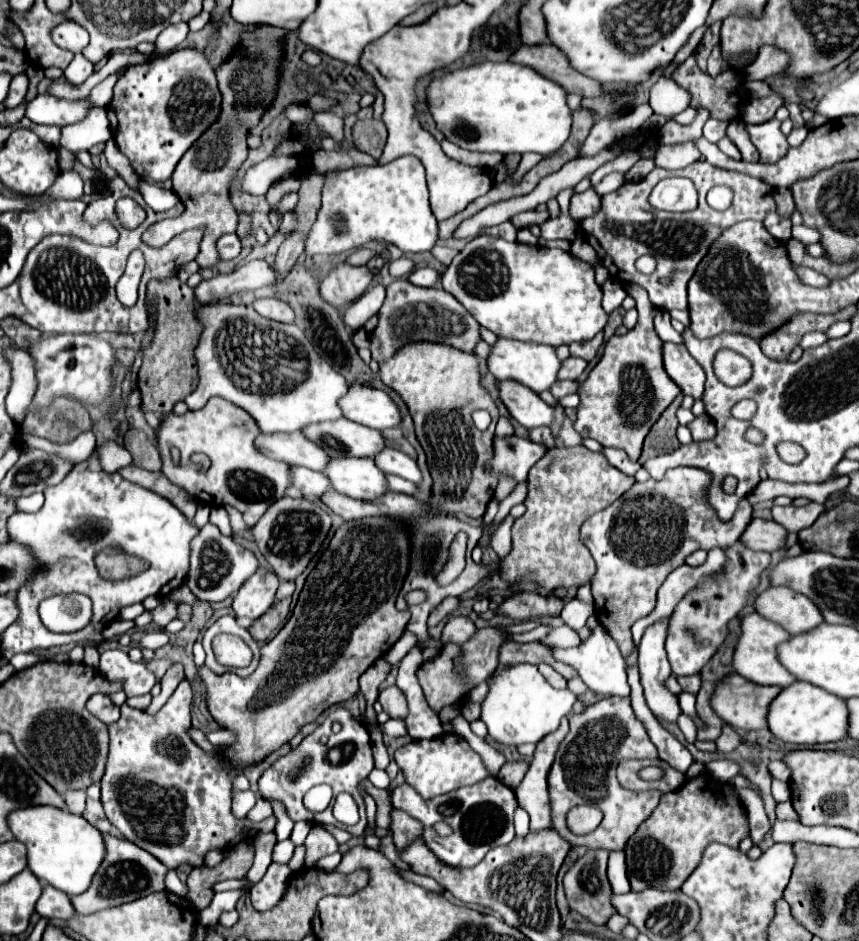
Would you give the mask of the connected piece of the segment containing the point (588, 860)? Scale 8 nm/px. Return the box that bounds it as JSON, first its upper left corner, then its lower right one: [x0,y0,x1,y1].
[564,850,616,924]

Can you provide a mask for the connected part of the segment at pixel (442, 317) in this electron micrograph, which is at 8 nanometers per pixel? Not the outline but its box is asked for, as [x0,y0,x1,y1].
[352,278,480,364]

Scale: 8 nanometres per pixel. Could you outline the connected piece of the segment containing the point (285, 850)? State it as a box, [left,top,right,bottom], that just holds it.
[272,840,296,864]

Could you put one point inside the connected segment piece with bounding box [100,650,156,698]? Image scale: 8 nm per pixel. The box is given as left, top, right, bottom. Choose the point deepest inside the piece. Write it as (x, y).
(114, 664)

